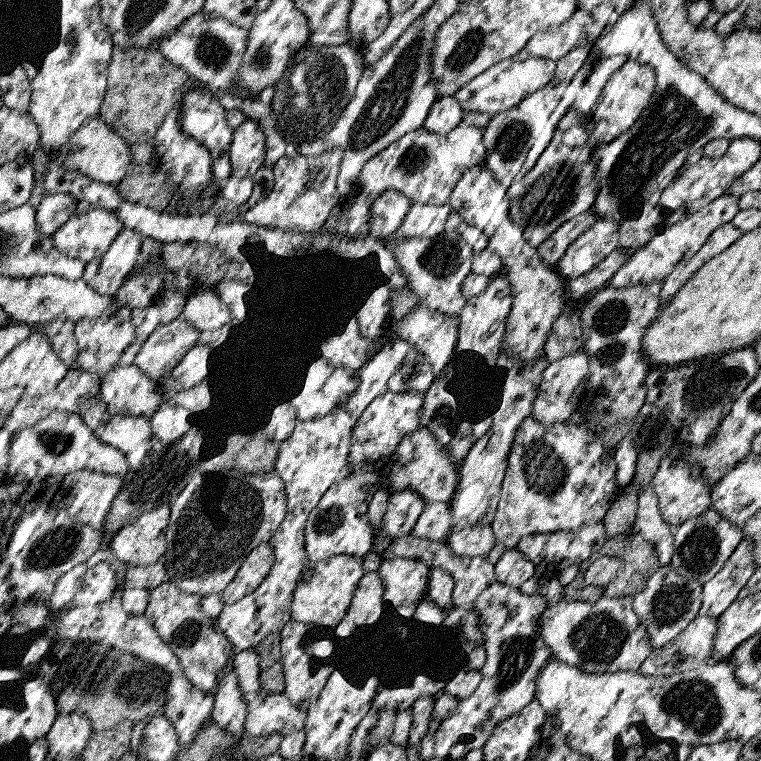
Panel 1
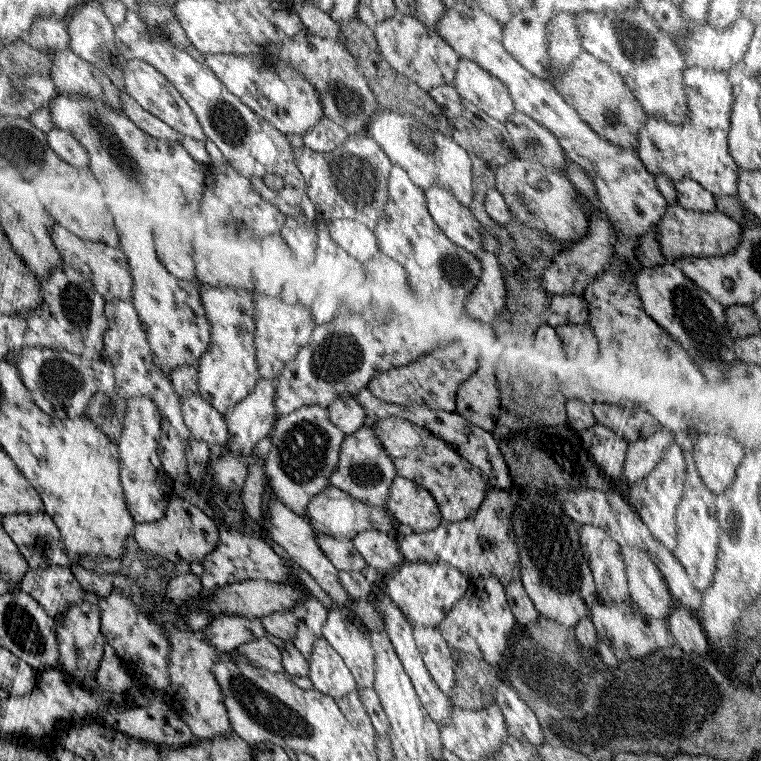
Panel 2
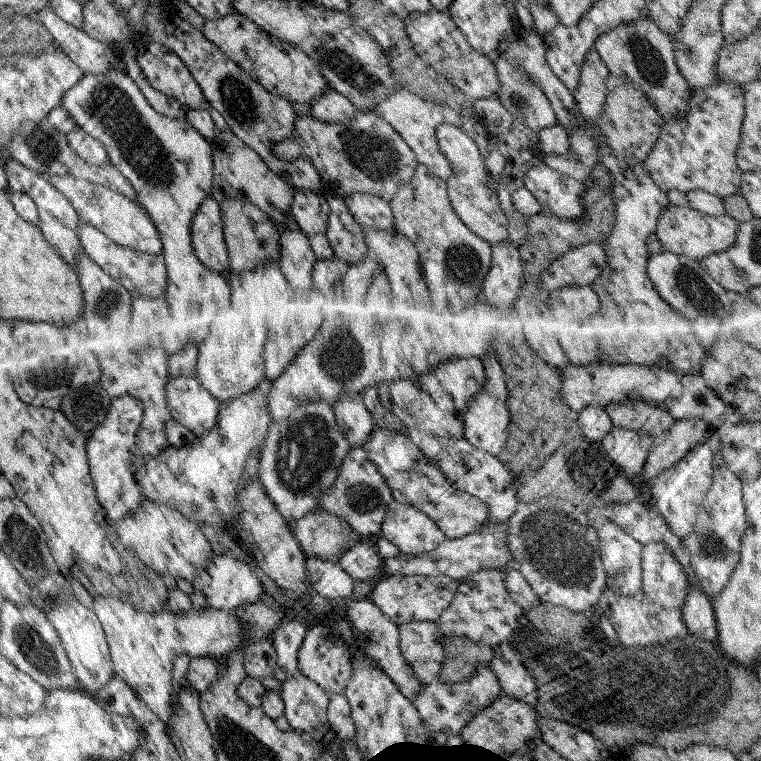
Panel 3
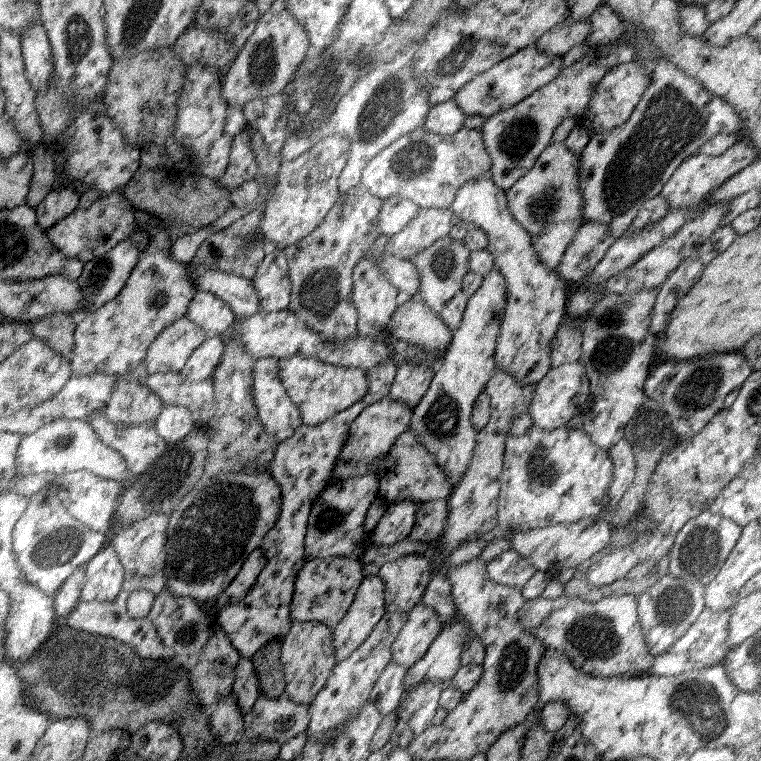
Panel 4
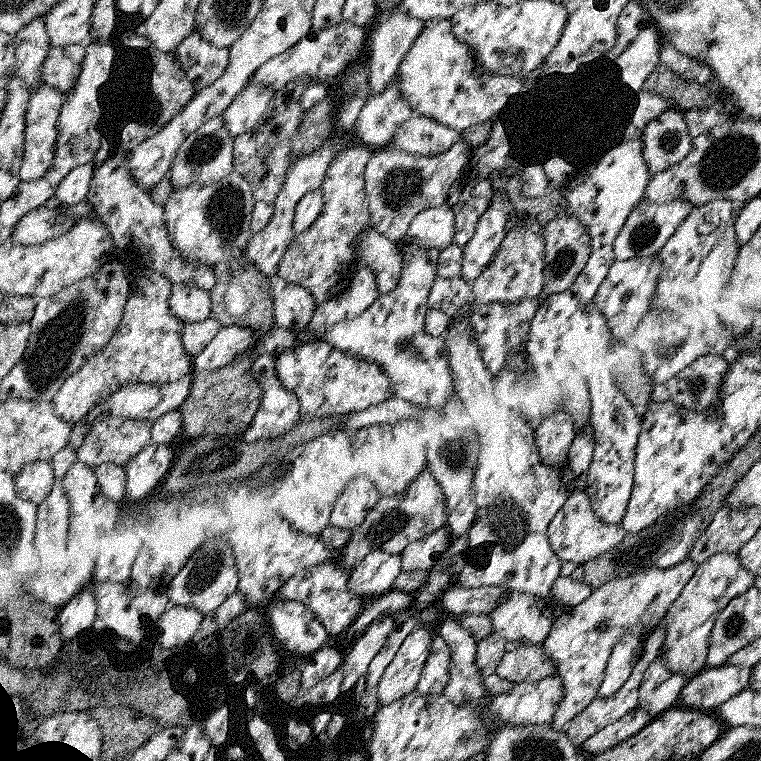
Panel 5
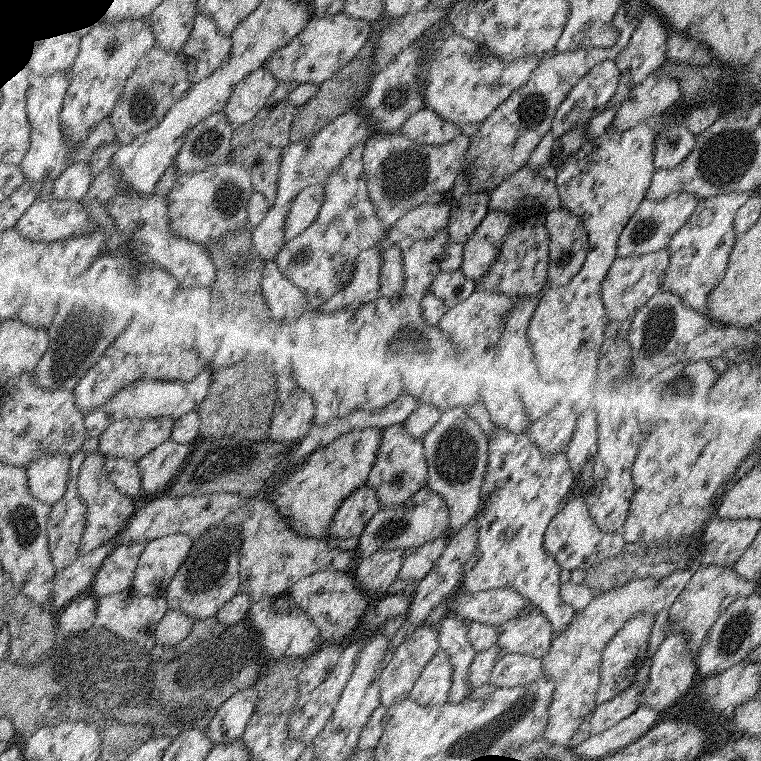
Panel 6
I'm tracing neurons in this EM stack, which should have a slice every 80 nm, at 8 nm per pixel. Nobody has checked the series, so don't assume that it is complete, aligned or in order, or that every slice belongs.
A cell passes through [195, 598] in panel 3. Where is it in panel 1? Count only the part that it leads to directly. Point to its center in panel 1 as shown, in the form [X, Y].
[513, 569]

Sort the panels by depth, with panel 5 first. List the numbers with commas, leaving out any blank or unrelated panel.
5, 6, 2, 3, 4, 1

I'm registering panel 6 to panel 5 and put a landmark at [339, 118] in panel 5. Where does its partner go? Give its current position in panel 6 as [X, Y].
[340, 112]

